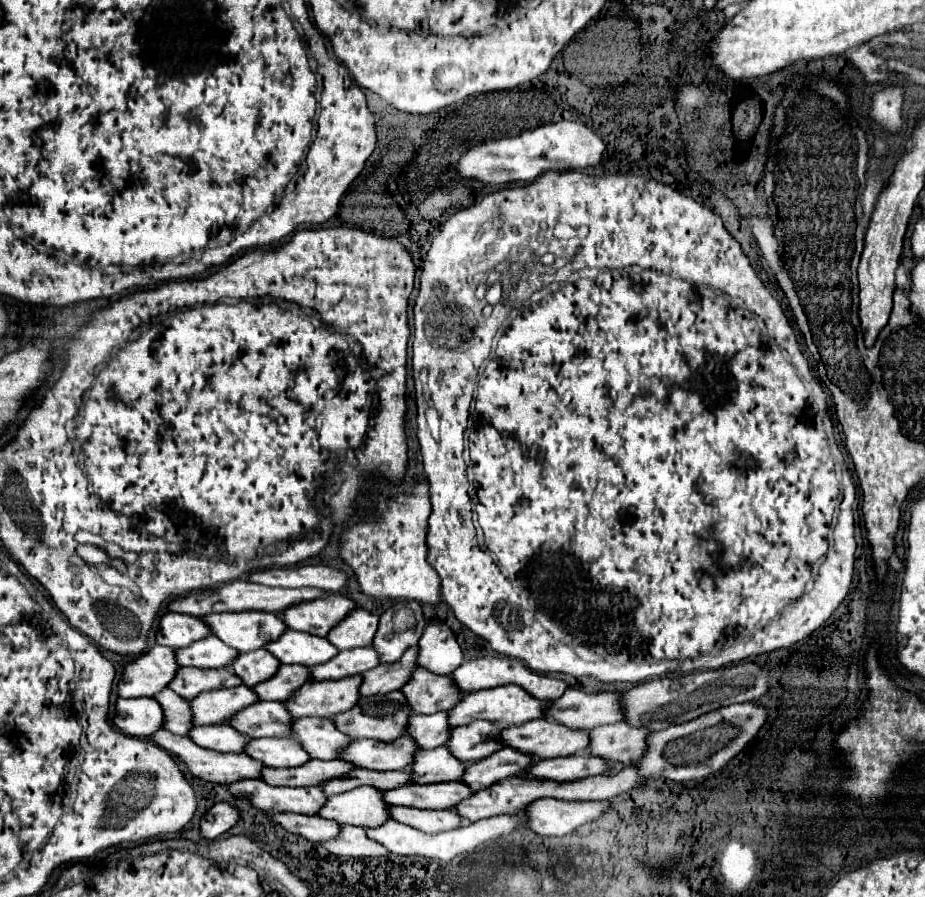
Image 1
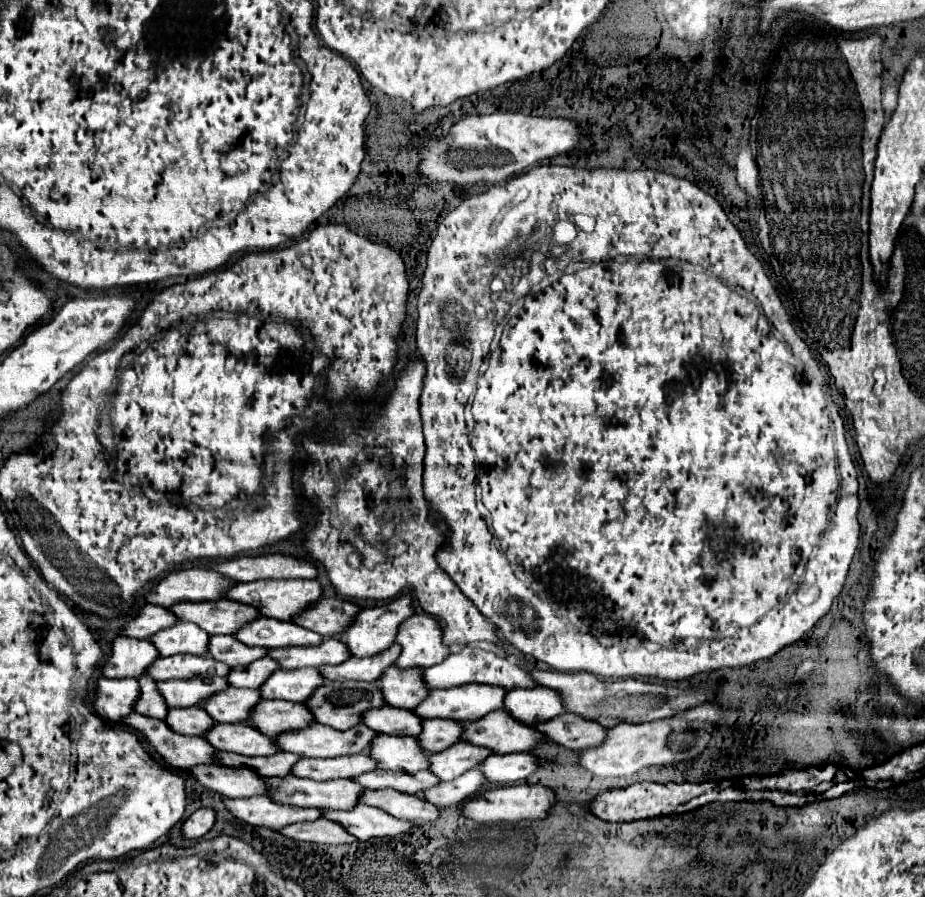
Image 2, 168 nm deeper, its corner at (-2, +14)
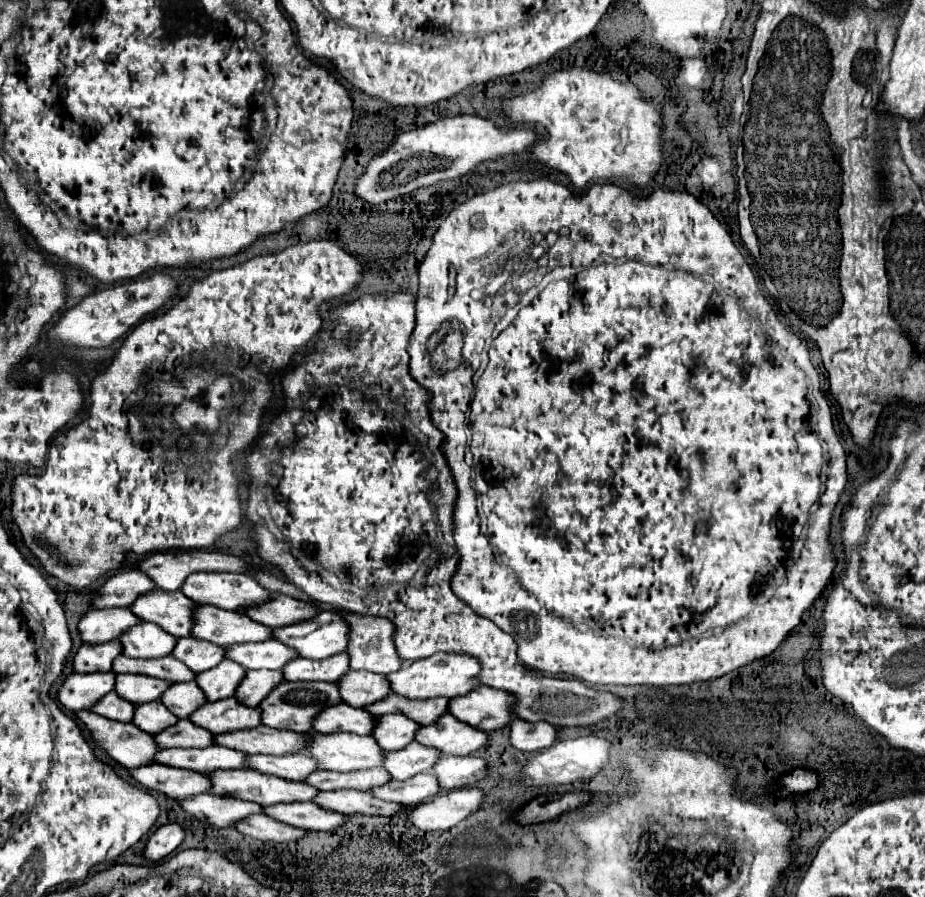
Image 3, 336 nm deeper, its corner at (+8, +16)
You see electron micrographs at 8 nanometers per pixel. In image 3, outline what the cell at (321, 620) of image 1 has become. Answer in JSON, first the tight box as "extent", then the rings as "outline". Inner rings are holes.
{"extent":[182,572,272,612],"outline":[[[236,572],[192,574],[186,578],[182,592],[194,602],[216,600],[216,602],[198,602],[198,604],[214,604],[218,608],[234,610],[234,612],[242,612],[242,608],[250,608],[250,604],[264,604],[266,600],[272,598],[272,594],[262,588],[262,584],[250,580],[250,576],[246,574],[236,574]]]}

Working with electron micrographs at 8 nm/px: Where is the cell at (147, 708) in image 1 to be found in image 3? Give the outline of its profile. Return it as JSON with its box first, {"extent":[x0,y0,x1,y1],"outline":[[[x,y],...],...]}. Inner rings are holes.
{"extent":[58,672,116,712],"outline":[[[98,672],[98,674],[70,674],[62,688],[58,690],[58,698],[64,708],[78,712],[90,710],[102,696],[114,690],[116,672]]]}

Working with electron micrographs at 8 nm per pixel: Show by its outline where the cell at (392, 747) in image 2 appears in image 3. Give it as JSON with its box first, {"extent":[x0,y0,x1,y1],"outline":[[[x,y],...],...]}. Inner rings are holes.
{"extent":[306,734,384,772],"outline":[[[316,734],[306,744],[310,756],[318,760],[318,768],[334,772],[352,772],[364,768],[382,766],[384,750],[378,750],[378,742],[372,736],[354,734]]]}

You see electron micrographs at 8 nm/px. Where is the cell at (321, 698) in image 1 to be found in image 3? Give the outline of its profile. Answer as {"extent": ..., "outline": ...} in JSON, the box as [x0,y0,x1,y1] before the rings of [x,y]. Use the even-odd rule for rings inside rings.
{"extent":[236,670,282,706],"outline":[[[250,670],[238,686],[236,698],[246,706],[258,706],[270,694],[270,688],[276,688],[282,682],[282,672]]]}

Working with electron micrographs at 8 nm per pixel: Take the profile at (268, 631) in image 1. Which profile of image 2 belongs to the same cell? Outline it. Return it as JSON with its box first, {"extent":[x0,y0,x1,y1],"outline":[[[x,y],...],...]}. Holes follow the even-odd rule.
{"extent":[168,598,260,634],"outline":[[[226,598],[204,602],[178,602],[168,608],[180,622],[192,622],[208,634],[232,634],[240,626],[260,616],[252,606],[226,602]]]}

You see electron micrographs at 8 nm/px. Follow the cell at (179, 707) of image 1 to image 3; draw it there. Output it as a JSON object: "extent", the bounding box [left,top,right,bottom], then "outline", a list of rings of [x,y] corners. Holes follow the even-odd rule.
{"extent":[92,692,134,722],"outline":[[[110,692],[108,696],[104,696],[94,708],[92,712],[102,714],[106,718],[112,720],[124,720],[130,722],[134,718],[134,704],[130,704],[130,700],[122,700],[122,696],[118,696],[116,692]]]}

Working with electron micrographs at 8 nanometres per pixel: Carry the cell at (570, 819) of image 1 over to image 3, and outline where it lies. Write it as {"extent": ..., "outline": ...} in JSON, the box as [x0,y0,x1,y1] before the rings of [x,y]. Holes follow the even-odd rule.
{"extent":[408,788,486,832],"outline":[[[458,788],[440,792],[432,800],[422,802],[412,812],[408,812],[408,818],[416,828],[424,832],[448,830],[480,810],[484,800],[486,794],[482,788]]]}

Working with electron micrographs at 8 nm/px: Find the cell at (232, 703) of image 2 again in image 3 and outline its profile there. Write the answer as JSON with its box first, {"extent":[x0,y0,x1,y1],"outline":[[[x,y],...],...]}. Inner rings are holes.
{"extent":[160,682,208,718],"outline":[[[182,682],[182,684],[172,684],[160,698],[160,702],[166,708],[170,708],[170,712],[176,714],[178,718],[190,718],[208,700],[202,688],[198,688],[198,684]]]}

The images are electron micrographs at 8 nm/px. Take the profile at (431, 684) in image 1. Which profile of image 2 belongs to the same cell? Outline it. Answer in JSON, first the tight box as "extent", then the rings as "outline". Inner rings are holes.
{"extent":[378,666,428,710],"outline":[[[390,666],[380,674],[378,688],[384,702],[394,708],[412,710],[428,696],[424,682],[420,682],[420,670],[396,670],[396,666]]]}

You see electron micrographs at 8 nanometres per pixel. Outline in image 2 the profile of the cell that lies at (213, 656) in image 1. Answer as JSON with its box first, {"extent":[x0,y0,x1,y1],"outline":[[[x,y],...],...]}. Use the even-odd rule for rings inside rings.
{"extent":[150,622,208,658],"outline":[[[176,622],[170,628],[164,628],[152,634],[150,642],[156,646],[160,658],[172,654],[204,654],[204,646],[208,646],[208,634],[204,630],[196,630],[196,626],[188,626],[184,622]]]}

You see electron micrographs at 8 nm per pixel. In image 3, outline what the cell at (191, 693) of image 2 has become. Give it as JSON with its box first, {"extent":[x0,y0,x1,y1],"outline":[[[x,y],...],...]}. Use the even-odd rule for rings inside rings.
{"extent":[116,674,172,704],"outline":[[[118,674],[116,688],[122,698],[134,702],[134,704],[146,704],[162,698],[162,692],[170,688],[172,682],[158,680],[152,676],[136,676],[136,674]]]}

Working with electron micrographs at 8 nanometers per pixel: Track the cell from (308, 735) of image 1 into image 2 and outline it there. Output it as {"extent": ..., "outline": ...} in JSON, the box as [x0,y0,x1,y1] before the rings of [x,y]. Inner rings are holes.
{"extent":[246,700,312,738],"outline":[[[260,700],[252,708],[246,724],[260,730],[260,734],[274,738],[276,734],[282,734],[282,730],[294,730],[312,724],[312,714],[308,714],[306,706],[296,702]]]}

